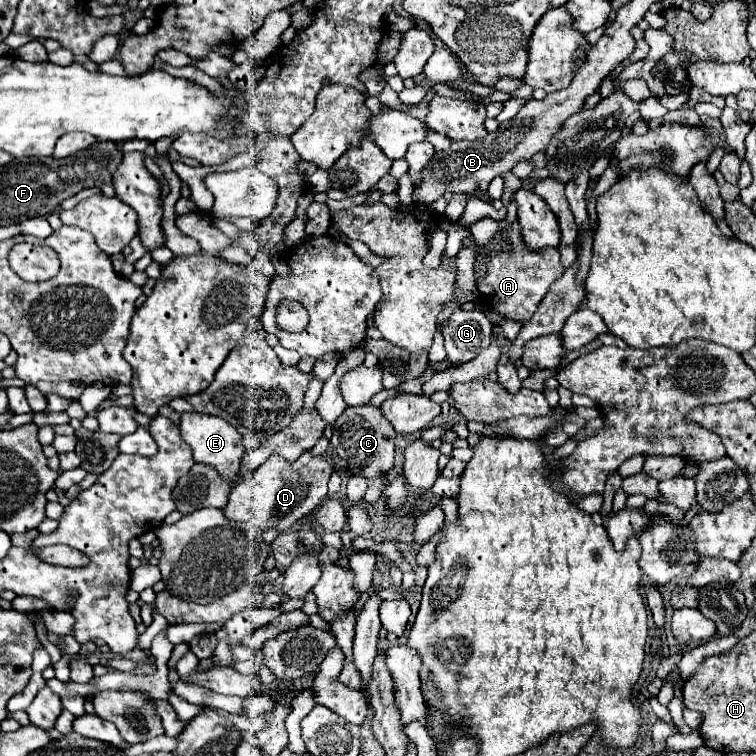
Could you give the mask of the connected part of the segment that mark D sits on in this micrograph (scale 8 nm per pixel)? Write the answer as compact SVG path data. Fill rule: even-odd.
M304 452L304 456L300 456L292 464L280 460L280 456L270 456L244 482L232 488L228 504L224 508L224 516L234 522L250 522L260 530L290 530L298 520L310 516L326 498L332 472L332 462L326 458L326 454L312 456L312 452Z

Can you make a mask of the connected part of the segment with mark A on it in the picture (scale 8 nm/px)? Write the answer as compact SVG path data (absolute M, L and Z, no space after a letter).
M518 220L500 228L490 238L490 242L482 248L482 254L484 254L484 266L486 266L484 278L478 282L478 292L480 292L482 302L496 308L502 316L522 322L522 324L526 324L532 318L540 300L546 296L550 284L556 278L560 278L564 272L560 264L558 248L528 250L524 246Z

